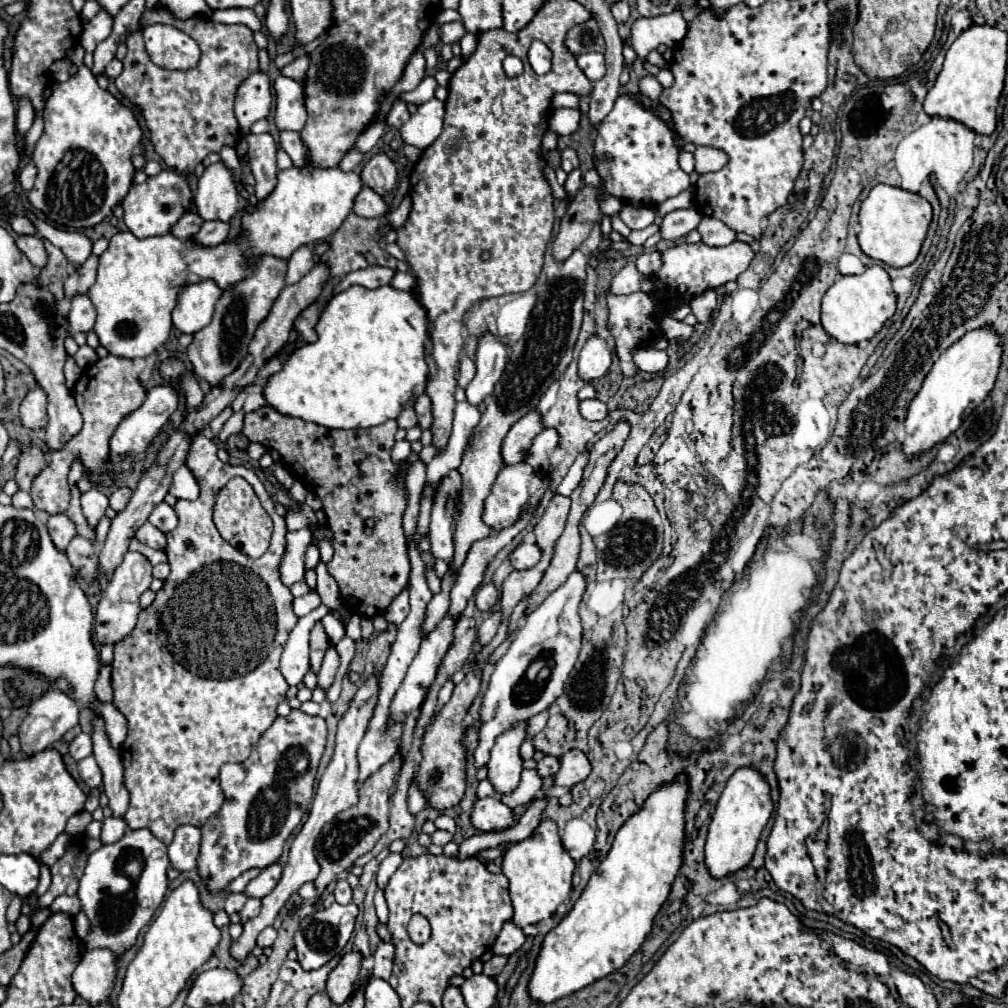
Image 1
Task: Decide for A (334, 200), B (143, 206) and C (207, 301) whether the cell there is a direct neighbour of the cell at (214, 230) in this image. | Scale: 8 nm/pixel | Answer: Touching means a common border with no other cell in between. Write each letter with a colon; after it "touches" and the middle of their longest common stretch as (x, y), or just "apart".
A: touches (207, 245)
B: apart
C: apart

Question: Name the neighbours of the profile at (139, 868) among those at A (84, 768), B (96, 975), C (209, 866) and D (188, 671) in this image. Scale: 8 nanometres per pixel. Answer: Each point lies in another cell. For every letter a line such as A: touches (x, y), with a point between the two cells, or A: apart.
A: apart
B: touches (107, 949)
C: apart
D: touches (151, 833)

